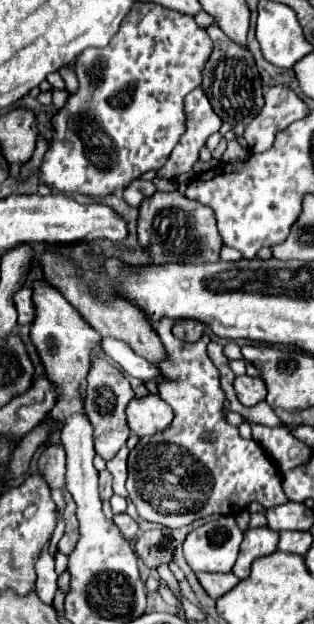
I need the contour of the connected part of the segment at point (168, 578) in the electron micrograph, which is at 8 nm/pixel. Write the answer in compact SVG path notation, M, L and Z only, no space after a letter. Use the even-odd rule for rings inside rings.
M164 564L164 566L160 566L160 570L158 570L158 574L160 574L160 578L170 586L170 590L176 594L176 596L180 596L180 590L178 590L178 582L176 582L176 578L174 578L174 574L170 572L170 568Z

